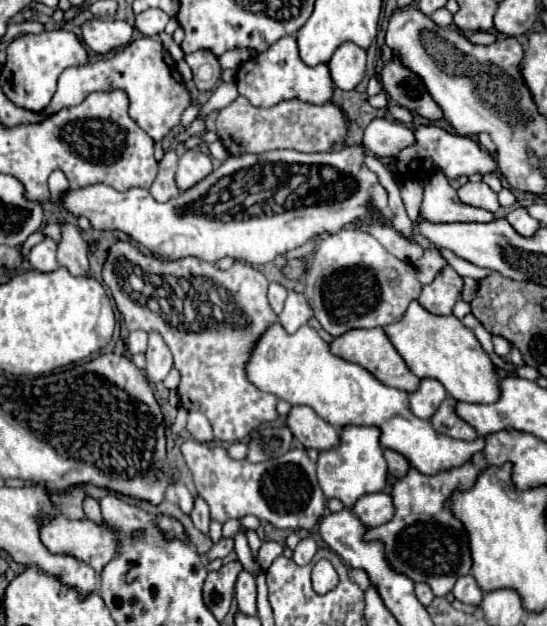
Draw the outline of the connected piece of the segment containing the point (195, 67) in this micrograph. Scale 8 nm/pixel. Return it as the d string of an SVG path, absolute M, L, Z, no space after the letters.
M198 50L186 56L188 66L194 74L194 84L200 92L212 90L220 78L220 64L218 58L210 50Z

